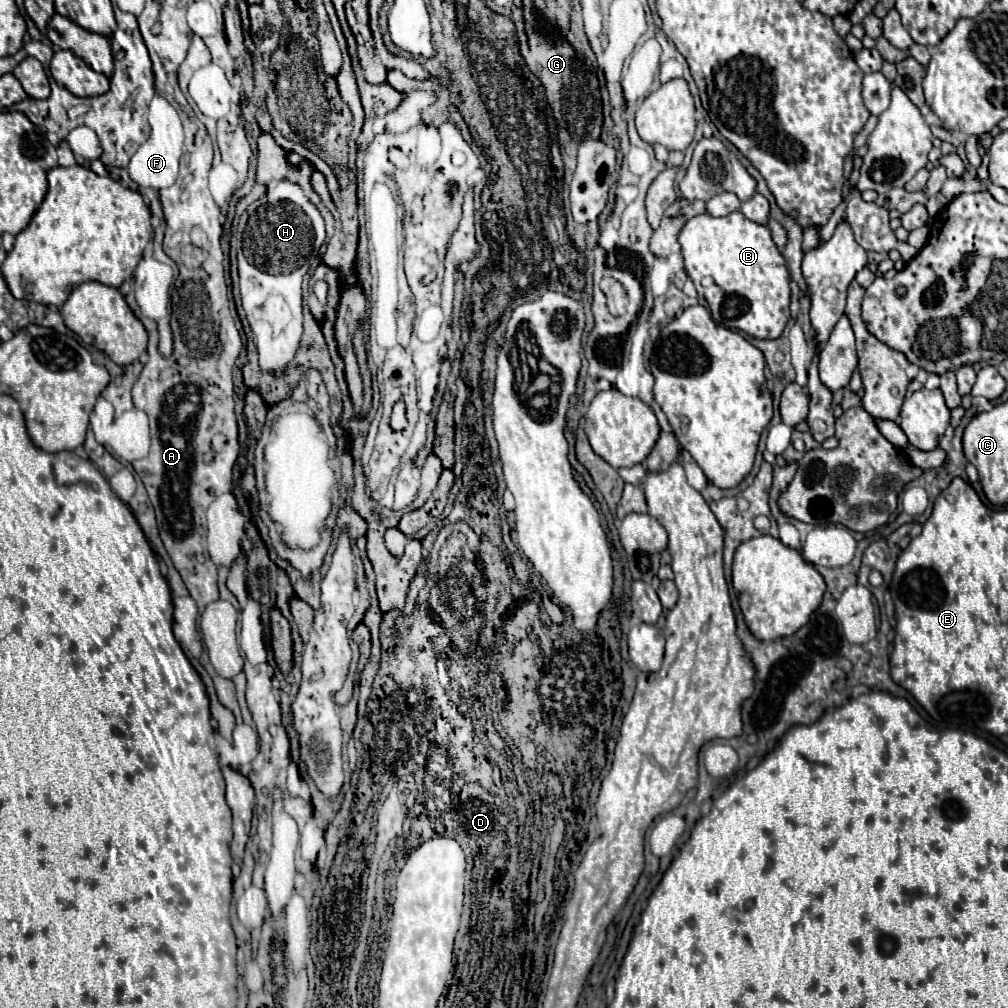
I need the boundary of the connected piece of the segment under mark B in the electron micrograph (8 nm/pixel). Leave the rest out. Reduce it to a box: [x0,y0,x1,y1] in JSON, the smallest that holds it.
[679,211,791,339]

